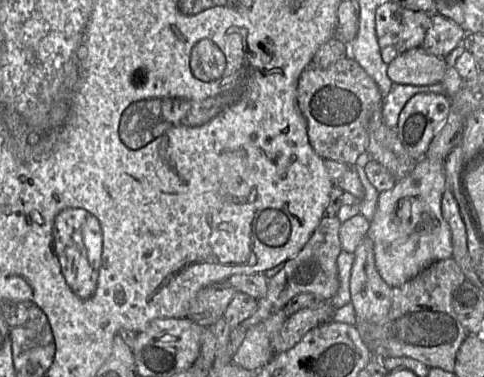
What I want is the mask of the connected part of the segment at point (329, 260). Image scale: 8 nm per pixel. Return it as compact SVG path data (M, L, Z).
M325 215L301 251L287 260L279 272L268 278L267 292L265 296L258 299L256 312L231 330L228 343L231 356L235 355L251 327L283 309L293 297L301 293L312 293L322 300L330 301L336 294L339 288L337 257L342 251L339 237L340 225L341 222L337 216Z

